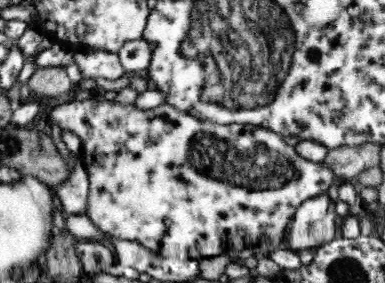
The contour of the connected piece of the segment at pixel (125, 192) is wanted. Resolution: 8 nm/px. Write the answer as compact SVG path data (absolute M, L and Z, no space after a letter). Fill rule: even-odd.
M94 97L78 98L70 103L53 106L48 114L51 121L55 122L62 130L68 130L78 135L83 143L82 159L87 169L90 182L88 216L101 230L116 236L121 240L133 240L151 250L156 250L165 258L174 259L204 259L210 256L219 256L229 252L233 256L235 250L245 250L257 246L262 237L268 237L273 241L282 241L287 231L289 222L295 212L307 200L325 194L333 184L333 175L323 164L315 164L300 157L293 147L286 145L283 138L274 135L273 132L259 131L257 128L246 126L216 126L213 123L203 122L189 114L177 111L177 108L164 103L149 110L136 110L133 105L120 106L113 101L97 101Z

